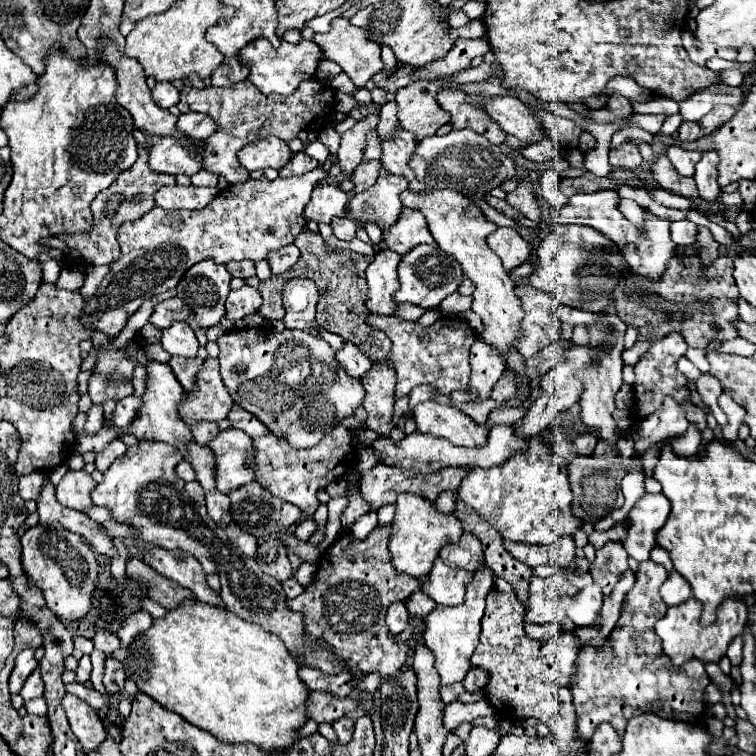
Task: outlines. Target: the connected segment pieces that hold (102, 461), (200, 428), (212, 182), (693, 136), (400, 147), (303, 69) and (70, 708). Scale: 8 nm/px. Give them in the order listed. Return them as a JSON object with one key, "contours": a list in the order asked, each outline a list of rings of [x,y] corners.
{"contours":[[[[115,439],[115,441],[111,441],[103,451],[99,451],[97,453],[97,459],[95,459],[95,465],[97,465],[97,469],[103,473],[117,457],[121,457],[123,453],[125,453],[125,445],[119,441],[119,439]]],[[[197,421],[191,425],[191,429],[193,429],[193,437],[199,445],[207,445],[219,433],[219,425],[213,421]]],[[[201,170],[191,177],[191,183],[198,187],[215,187],[218,185],[218,177],[208,171]]],[[[683,121],[677,131],[679,141],[697,141],[701,137],[703,137],[703,129],[699,121]]],[[[401,129],[401,135],[397,135],[397,139],[393,141],[383,141],[383,167],[387,171],[391,171],[393,175],[403,175],[409,183],[409,191],[413,193],[425,193],[425,191],[431,191],[425,183],[421,183],[417,179],[417,175],[413,173],[413,169],[409,167],[409,161],[413,157],[413,151],[417,147],[417,141],[413,139],[413,135],[407,131]]],[[[255,39],[239,51],[239,63],[249,67],[247,81],[251,81],[263,95],[271,95],[271,93],[291,95],[303,81],[315,75],[321,57],[323,51],[317,47],[317,43],[305,39],[301,39],[297,45],[281,41],[279,49],[273,49],[273,45],[267,39]]],[[[71,693],[63,697],[63,709],[69,717],[71,731],[83,745],[83,751],[85,753],[93,751],[105,739],[105,731],[99,715],[93,713],[93,709],[85,701],[81,701]]]]}

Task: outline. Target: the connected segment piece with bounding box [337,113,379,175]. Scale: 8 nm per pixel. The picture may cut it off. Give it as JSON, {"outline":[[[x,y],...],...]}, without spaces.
{"outline":[[[365,115],[361,117],[353,129],[349,129],[347,133],[341,135],[341,147],[337,151],[337,159],[343,167],[343,173],[351,173],[359,163],[361,163],[361,157],[363,157],[363,151],[367,147],[367,133],[371,129],[375,129],[379,123],[379,115]]]}

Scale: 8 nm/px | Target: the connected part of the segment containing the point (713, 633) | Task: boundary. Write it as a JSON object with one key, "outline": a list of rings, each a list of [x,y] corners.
{"outline":[[[691,597],[681,605],[669,607],[667,615],[655,623],[655,633],[663,641],[663,651],[669,655],[669,659],[677,665],[697,657],[703,663],[707,661],[719,661],[731,643],[733,637],[741,635],[745,623],[747,623],[747,603],[741,597],[727,597],[719,609],[717,609],[717,621],[713,625],[701,625],[701,613],[703,605]]]}

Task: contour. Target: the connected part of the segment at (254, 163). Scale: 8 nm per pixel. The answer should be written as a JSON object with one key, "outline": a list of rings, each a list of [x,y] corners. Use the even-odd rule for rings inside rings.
{"outline":[[[261,139],[261,143],[253,143],[253,147],[243,147],[239,151],[239,161],[247,171],[267,167],[281,169],[289,159],[291,151],[281,139]]]}

